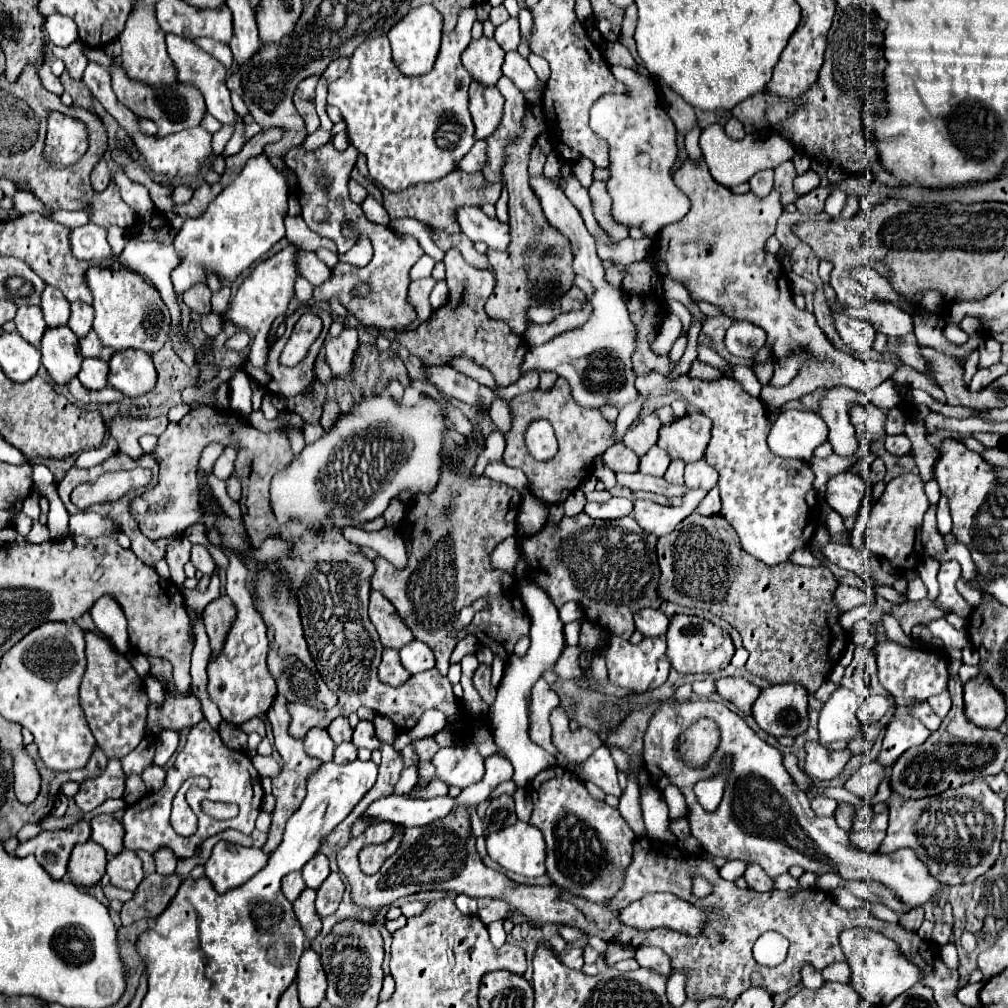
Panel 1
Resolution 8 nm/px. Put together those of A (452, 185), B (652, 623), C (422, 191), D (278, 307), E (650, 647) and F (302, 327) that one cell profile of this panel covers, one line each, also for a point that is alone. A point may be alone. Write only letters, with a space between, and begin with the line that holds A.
A C
B
D
E
F

